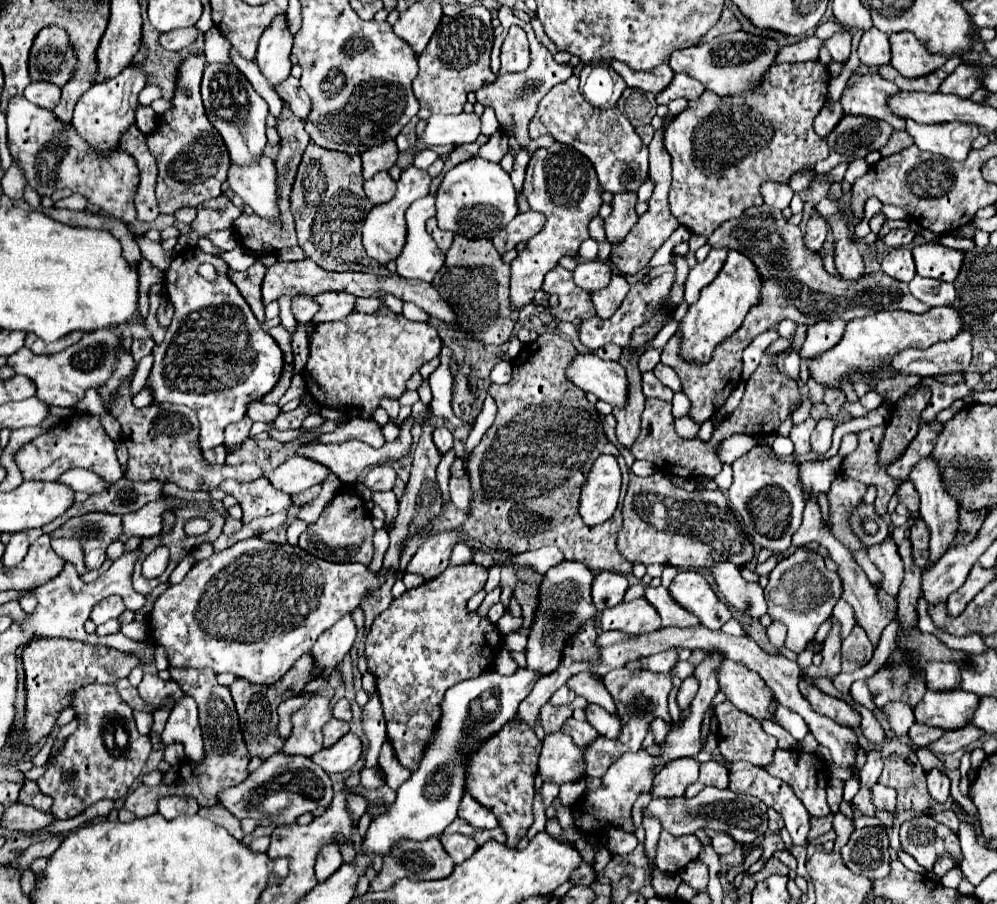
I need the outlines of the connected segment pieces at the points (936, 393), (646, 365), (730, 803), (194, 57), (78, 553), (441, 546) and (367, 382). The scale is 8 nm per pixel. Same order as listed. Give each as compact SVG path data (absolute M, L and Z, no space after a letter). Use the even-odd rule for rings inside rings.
M922 378L920 384L922 384L922 386L928 386L930 392L932 392L932 398L930 398L928 406L926 406L924 412L922 412L920 426L932 422L932 420L938 416L938 412L942 412L942 410L948 408L954 400L966 396L966 392L968 392L968 386L962 384L962 382L960 382L960 384L942 384L942 382L938 382L936 378Z
M650 348L648 352L644 352L642 358L640 358L640 362L638 362L638 370L640 370L640 372L654 370L654 366L660 362L660 352L662 352L662 350L654 350L654 348Z
M704 788L694 798L676 796L676 798L652 798L646 808L642 808L644 816L658 818L662 828L672 836L680 838L686 834L694 834L696 830L714 830L716 834L724 832L730 834L734 840L742 844L752 844L760 840L768 832L768 818L766 818L766 804L756 796L734 794L732 790L720 788Z
M190 54L180 66L174 108L158 118L158 128L148 134L148 148L158 160L156 200L162 214L174 214L184 206L198 206L204 200L222 194L222 182L228 178L228 150L220 140L220 134L204 116L200 100L200 80L206 58L202 54Z
M74 538L53 539L51 546L59 556L74 564L80 576L86 572L87 567L81 550L82 546L78 540L74 540Z
M540 334L534 342L528 342L524 348L528 350L522 350L514 358L516 366L512 372L512 380L504 386L492 384L488 390L496 400L498 414L494 424L486 430L480 444L472 450L468 458L468 476L474 490L474 502L468 520L462 524L462 534L456 534L452 530L428 538L406 566L406 572L416 572L426 580L440 576L448 566L452 546L466 538L478 540L492 550L504 550L512 554L538 550L546 544L554 544L562 550L566 560L578 560L586 564L592 572L602 572L602 570L612 570L618 574L632 572L632 564L624 560L624 556L620 556L614 544L612 518L600 526L586 526L578 514L580 488L586 480L588 470L592 468L594 460L600 454L616 456L620 460L622 472L628 472L624 460L620 458L620 452L616 450L614 444L608 442L602 430L598 410L594 408L594 404L586 400L584 392L566 378L566 370L572 364L572 360L578 356L578 350L558 334Z
M382 306L378 314L354 312L348 320L320 322L310 332L310 358L304 366L308 394L320 408L358 410L360 418L370 418L380 408L382 398L400 400L406 382L424 362L436 358L442 340L434 326L412 322Z

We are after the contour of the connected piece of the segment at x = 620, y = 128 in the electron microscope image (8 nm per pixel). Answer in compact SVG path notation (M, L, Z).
M578 76L550 88L538 104L538 110L530 120L530 138L540 138L544 134L562 144L570 144L588 156L596 168L600 186L612 194L638 192L648 178L648 146L640 140L630 120L620 114L618 108L598 110L590 106L578 92Z

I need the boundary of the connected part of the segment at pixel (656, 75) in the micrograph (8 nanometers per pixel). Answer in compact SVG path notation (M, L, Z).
M620 60L610 62L610 66L626 80L630 88L638 88L642 92L652 92L652 94L660 94L664 88L668 88L668 84L674 78L674 72L668 64L662 64L660 68L654 68L652 72L632 70L628 64L622 64Z

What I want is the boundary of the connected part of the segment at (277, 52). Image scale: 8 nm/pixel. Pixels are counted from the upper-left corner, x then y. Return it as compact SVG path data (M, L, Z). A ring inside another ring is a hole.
M280 16L280 20L276 20L276 24L272 24L272 28L268 28L268 32L264 32L264 36L260 38L256 64L272 88L276 88L290 76L292 40L294 38L288 32L286 16Z

